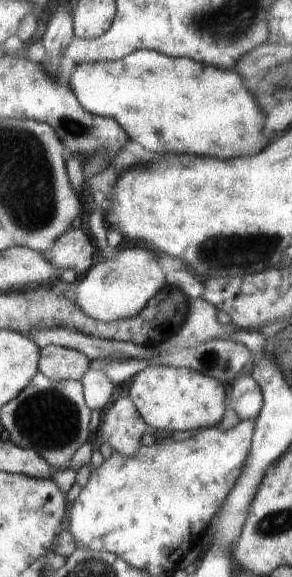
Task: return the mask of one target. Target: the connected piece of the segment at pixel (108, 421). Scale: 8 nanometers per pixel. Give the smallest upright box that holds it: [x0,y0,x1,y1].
[98,394,149,457]

